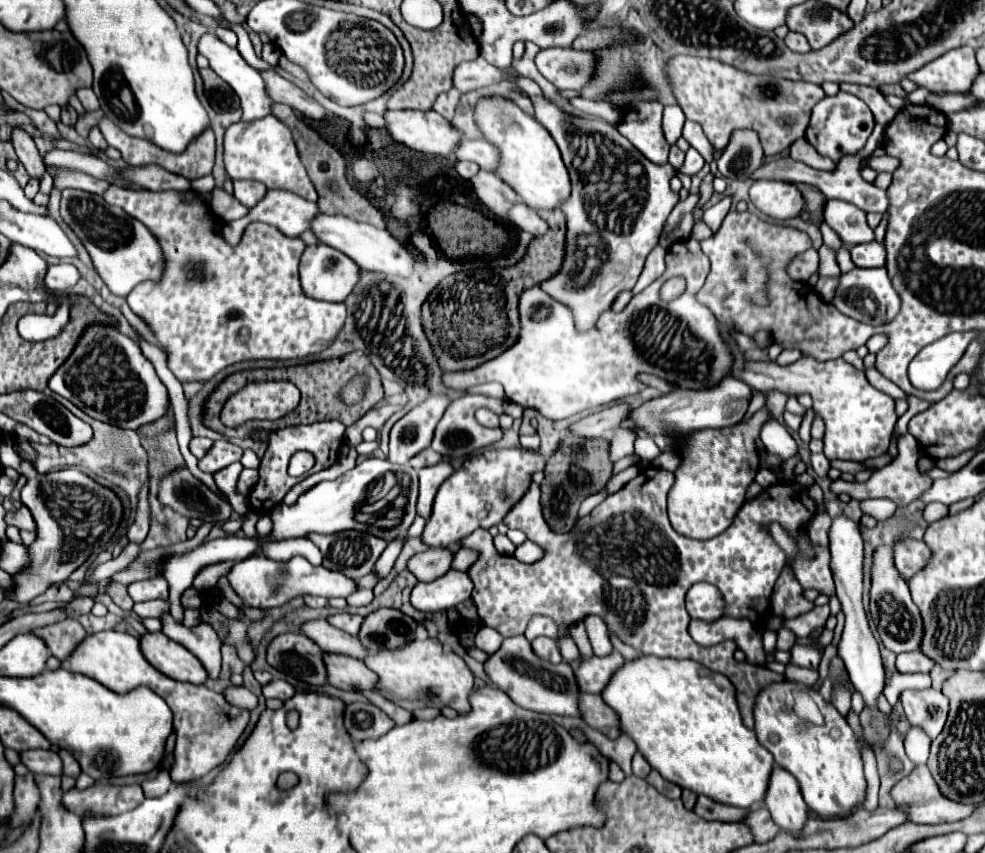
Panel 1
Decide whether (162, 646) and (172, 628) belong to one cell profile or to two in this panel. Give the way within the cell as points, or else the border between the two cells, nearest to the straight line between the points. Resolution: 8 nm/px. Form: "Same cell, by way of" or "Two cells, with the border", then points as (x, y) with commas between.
Two cells, with the border (161, 632), (195, 654), (206, 666), (210, 679)

